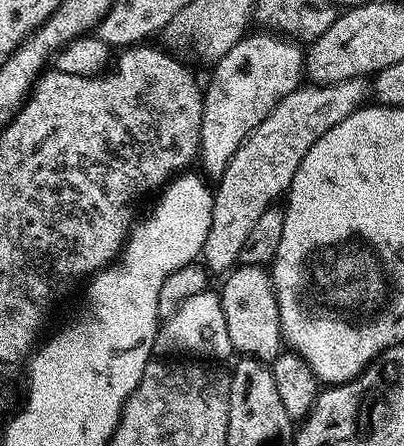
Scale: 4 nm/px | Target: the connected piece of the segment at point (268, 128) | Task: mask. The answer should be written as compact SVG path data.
M361 77L335 85L310 83L280 99L268 119L246 136L236 155L232 155L224 175L217 178L213 190L212 227L208 227L208 239L204 239L201 256L211 274L225 275L239 264L248 235L252 235L252 227L256 227L260 215L277 202L274 200L289 190L296 167L304 163L304 155L312 151L312 143L336 127L336 123L352 115L365 102L362 101L365 97L368 97L368 85Z

